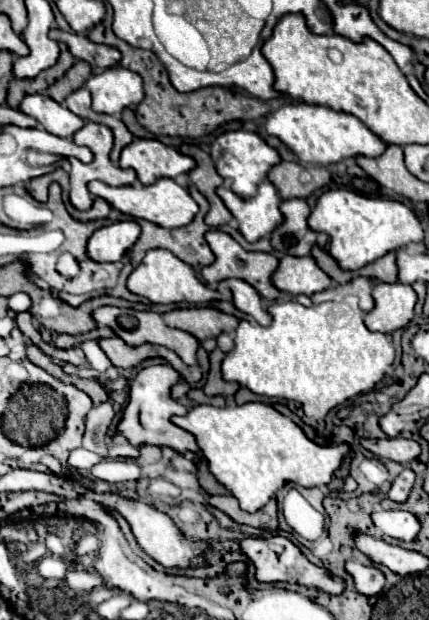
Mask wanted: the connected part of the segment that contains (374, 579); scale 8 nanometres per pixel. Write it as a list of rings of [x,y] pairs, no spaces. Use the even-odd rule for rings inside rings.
[[[350,559],[346,563],[346,571],[352,575],[354,579],[354,585],[356,585],[356,591],[362,593],[362,595],[378,595],[386,583],[386,577],[384,573],[378,569],[378,567],[372,567],[372,565],[364,565],[356,559]]]

